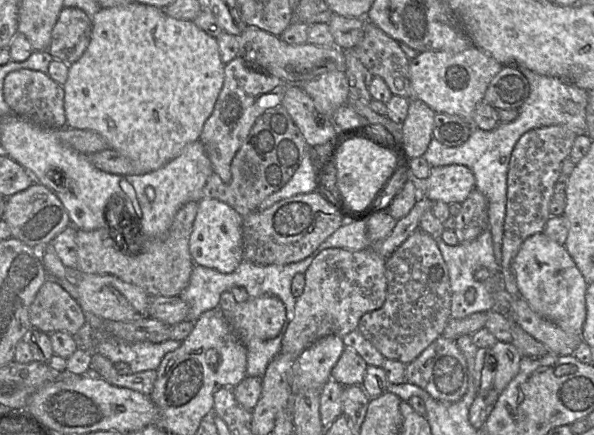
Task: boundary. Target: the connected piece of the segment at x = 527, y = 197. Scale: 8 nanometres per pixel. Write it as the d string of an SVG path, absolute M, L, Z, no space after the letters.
M563 125L540 127L523 134L513 149L508 171L507 208L500 262L504 288L511 298L522 297L517 285L514 259L528 237L544 231L551 217L549 206L555 193L555 184L561 175L562 163L570 155L576 137L576 133Z

